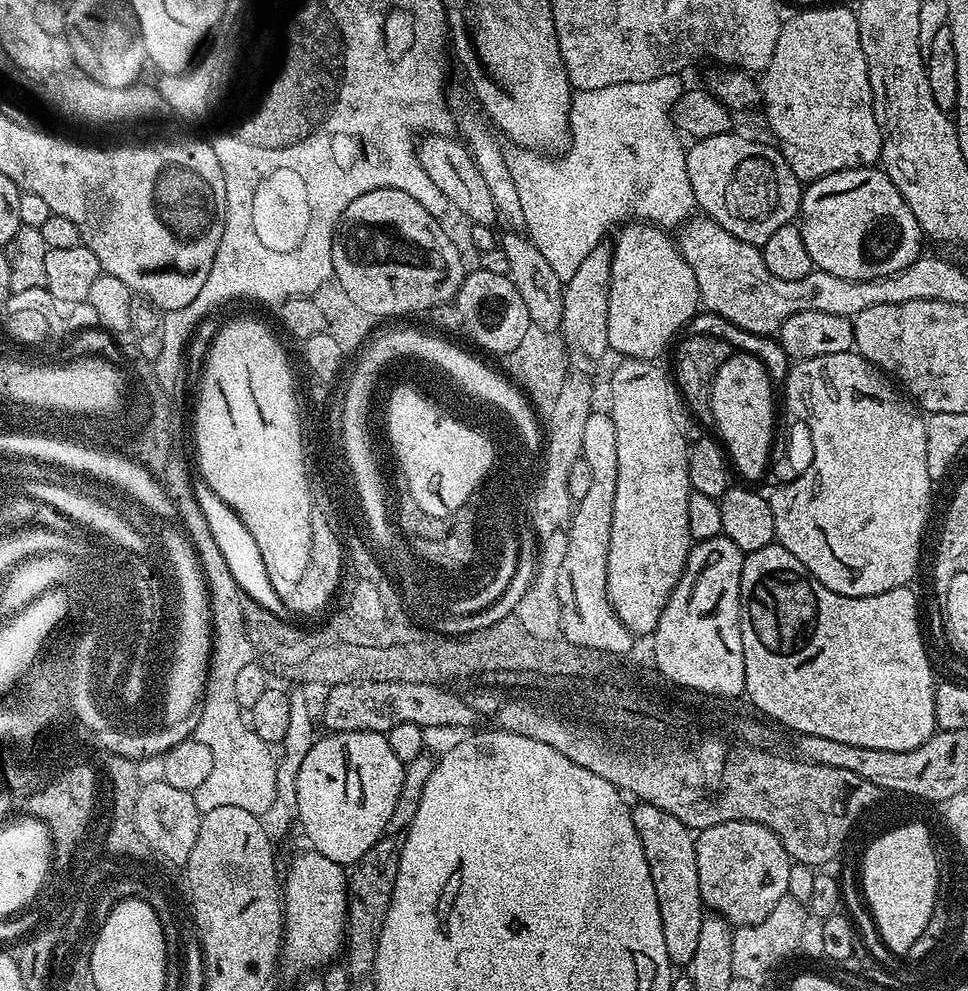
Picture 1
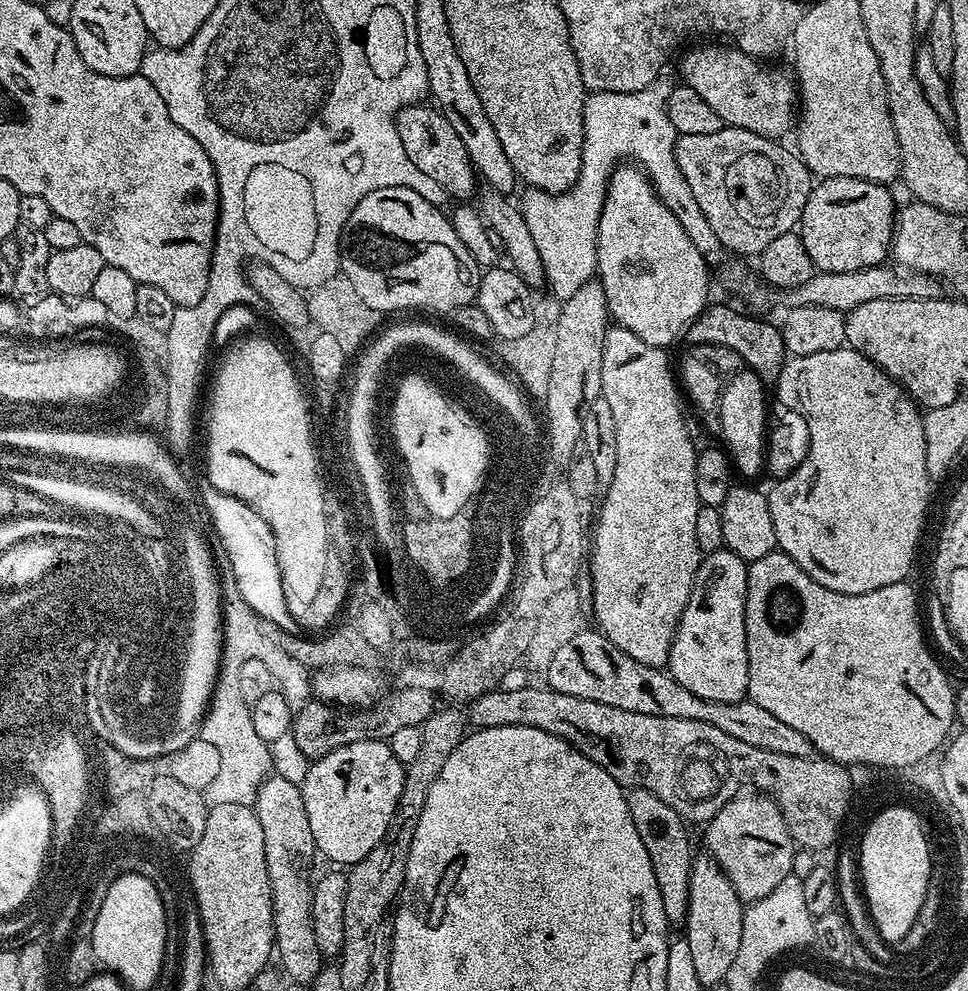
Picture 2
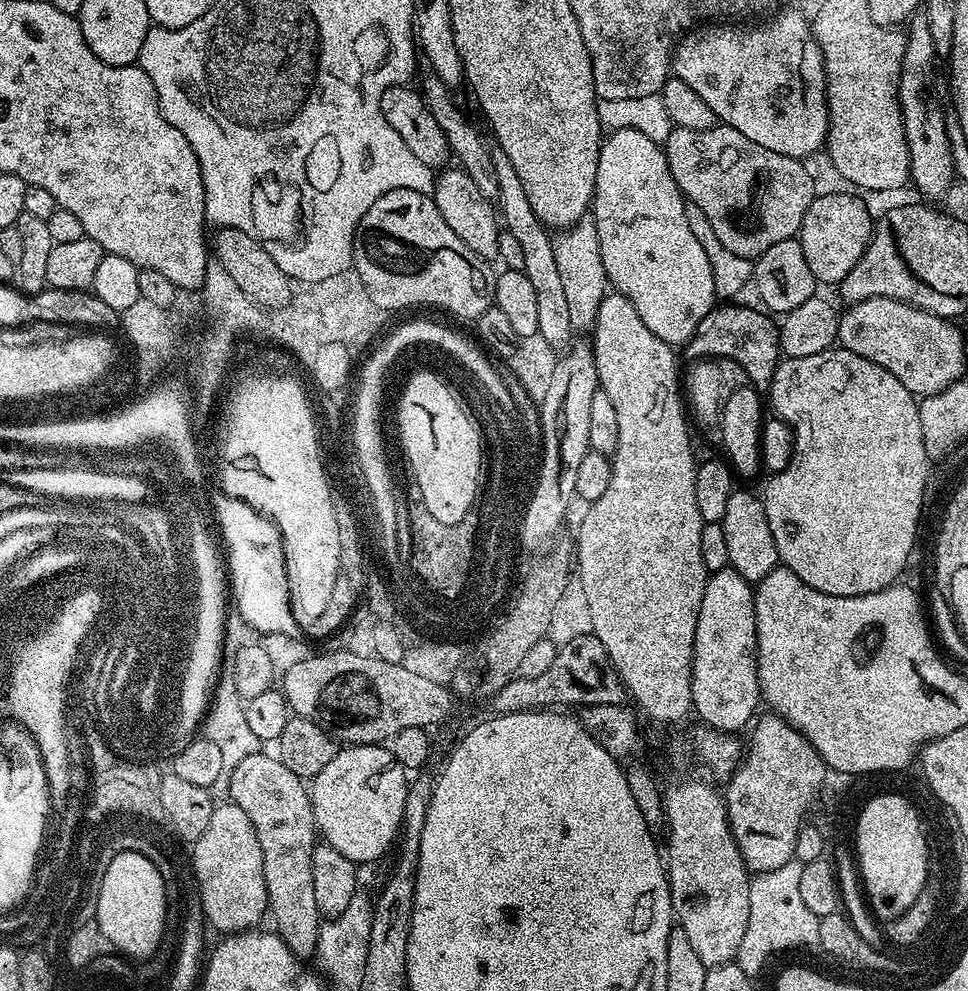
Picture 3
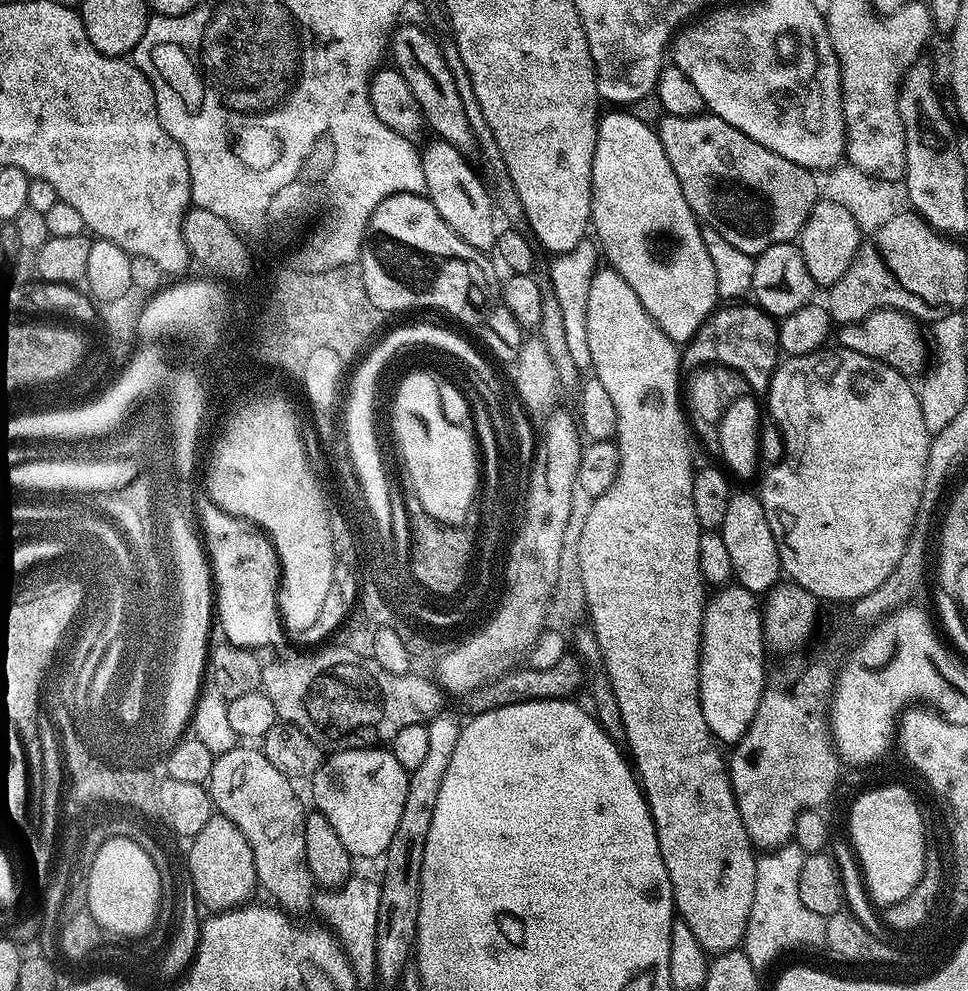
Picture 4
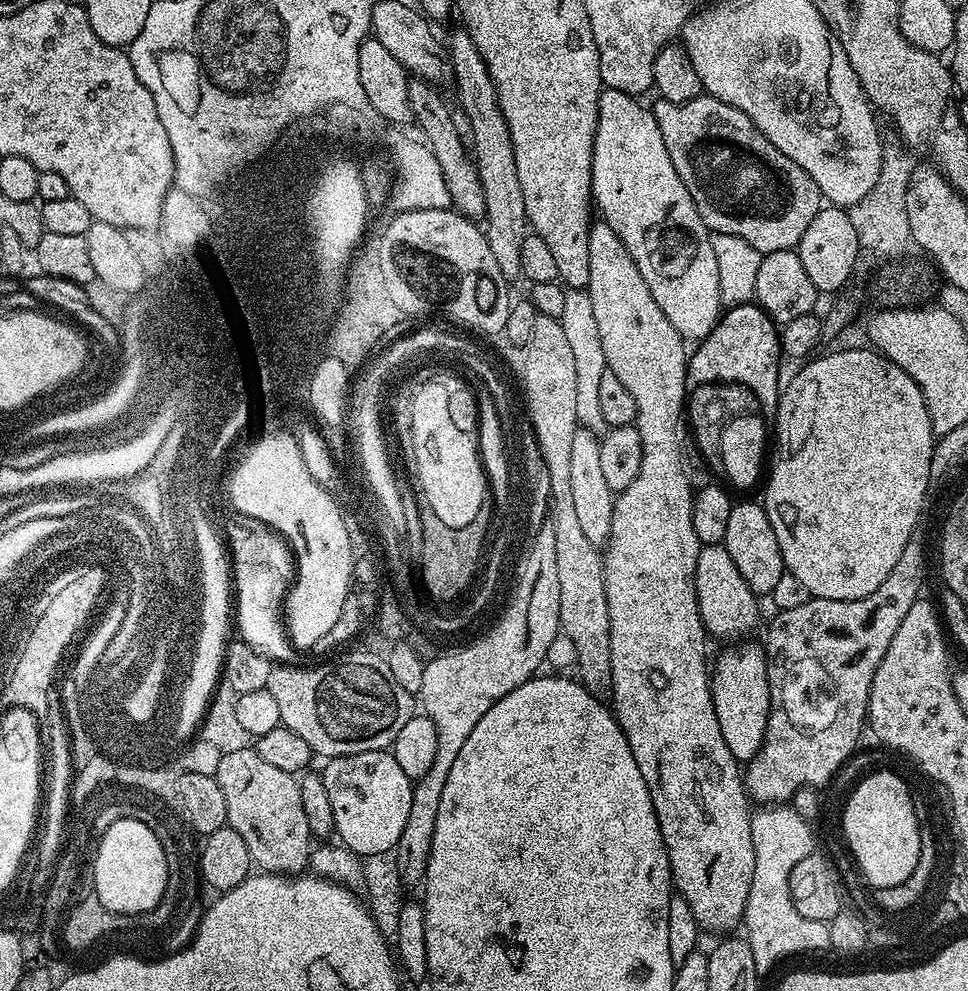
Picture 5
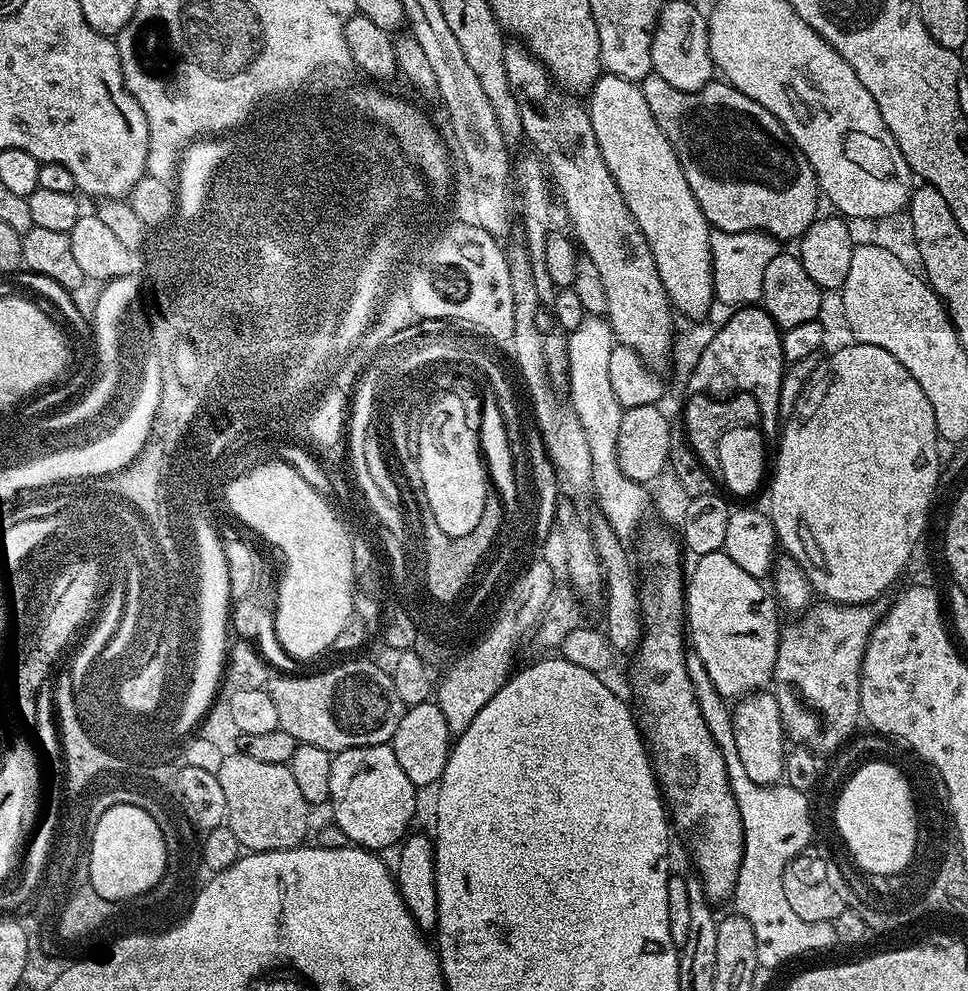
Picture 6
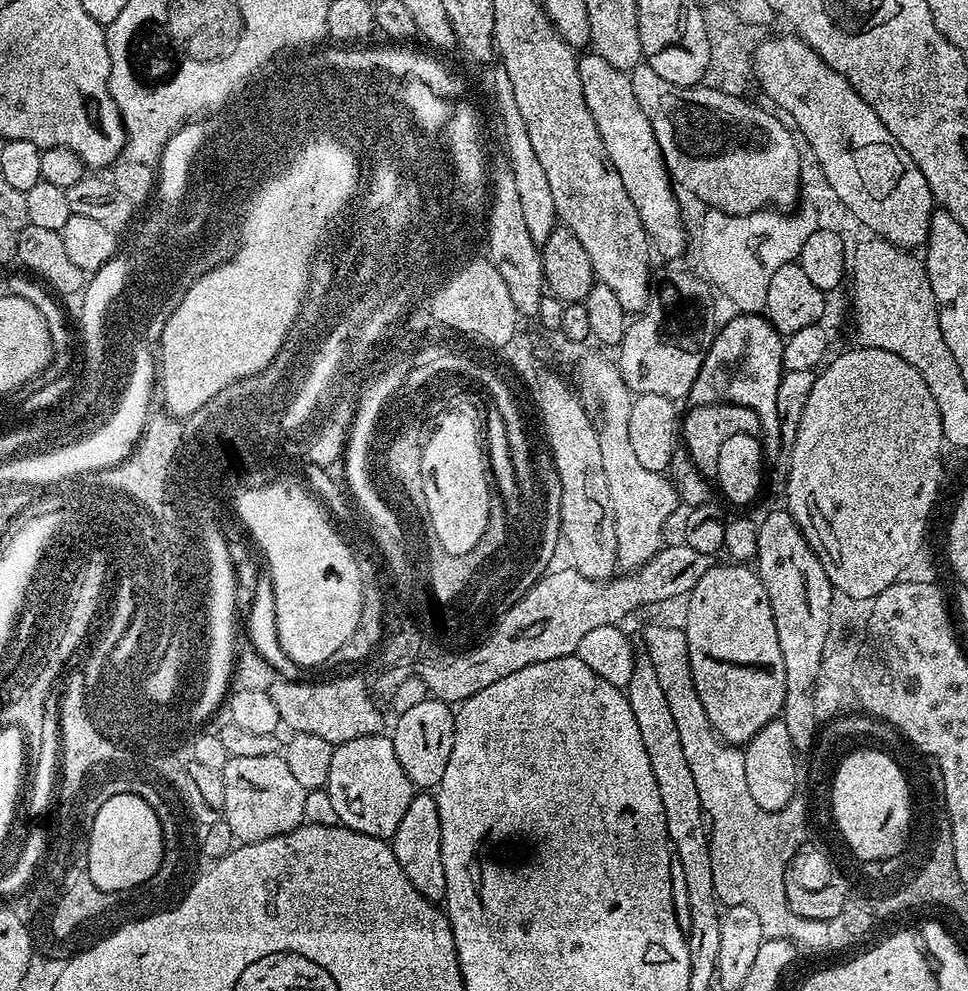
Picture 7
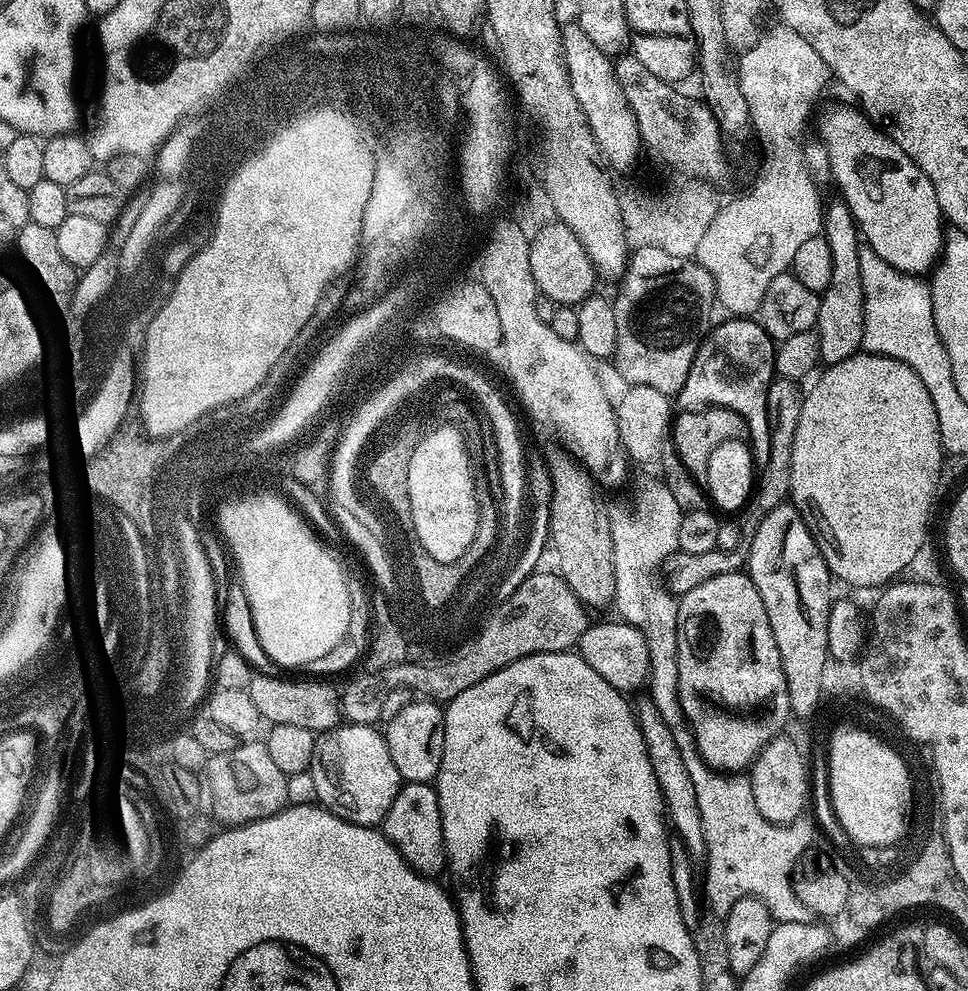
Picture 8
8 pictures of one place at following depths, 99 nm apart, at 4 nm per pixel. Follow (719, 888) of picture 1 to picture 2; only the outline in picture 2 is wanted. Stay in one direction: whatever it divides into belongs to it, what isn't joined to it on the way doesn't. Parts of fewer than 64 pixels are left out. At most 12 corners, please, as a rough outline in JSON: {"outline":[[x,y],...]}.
{"outline":[[739,794],[703,830],[741,901],[792,875],[798,845],[769,795]]}

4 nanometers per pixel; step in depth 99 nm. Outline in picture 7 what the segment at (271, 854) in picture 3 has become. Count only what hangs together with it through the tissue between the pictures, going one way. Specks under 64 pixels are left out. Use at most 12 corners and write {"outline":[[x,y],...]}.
{"outline":[[283,755],[229,756],[222,818],[237,841],[305,823]]}

